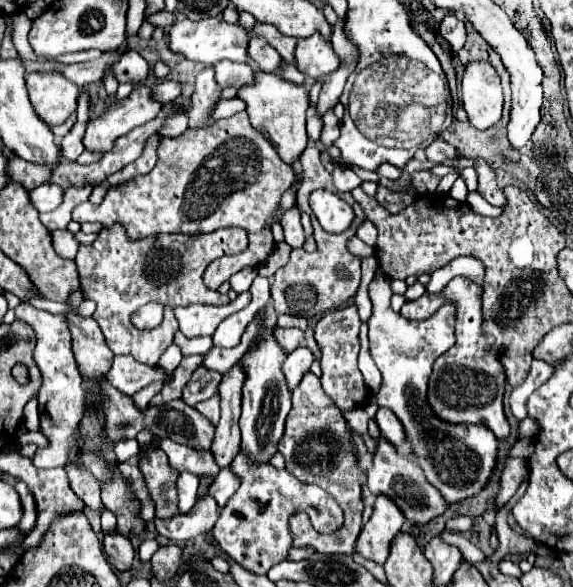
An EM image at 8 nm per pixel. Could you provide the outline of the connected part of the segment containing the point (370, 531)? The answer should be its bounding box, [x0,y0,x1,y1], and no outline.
[355,497,405,565]

